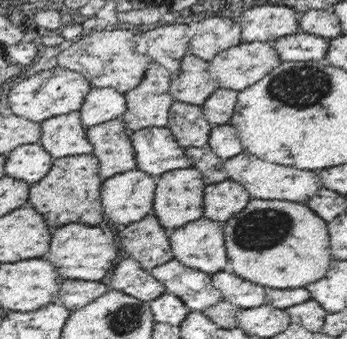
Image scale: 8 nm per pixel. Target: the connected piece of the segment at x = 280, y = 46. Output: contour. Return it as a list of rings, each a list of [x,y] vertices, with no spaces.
[[[301,31],[272,42],[282,62],[323,62],[329,47],[328,39]]]

